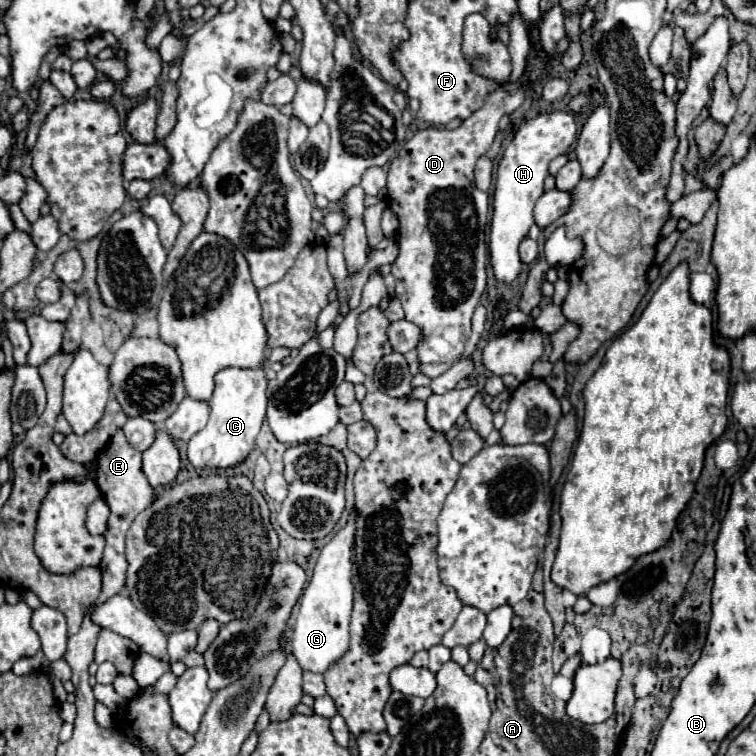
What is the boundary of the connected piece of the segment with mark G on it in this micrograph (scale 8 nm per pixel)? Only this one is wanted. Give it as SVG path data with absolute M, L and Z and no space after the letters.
M352 513L348 525L336 533L322 549L318 563L314 567L314 575L302 595L300 611L296 617L294 633L292 633L292 655L300 663L304 671L326 673L326 669L336 663L350 645L348 623L352 612L352 551L354 551L354 517Z

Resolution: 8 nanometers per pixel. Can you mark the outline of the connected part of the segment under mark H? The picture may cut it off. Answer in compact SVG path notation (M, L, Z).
M552 111L538 115L534 119L524 121L514 139L506 147L498 171L496 171L496 185L494 185L494 217L490 225L490 263L494 277L502 283L512 283L520 273L520 257L518 245L528 235L528 229L534 225L534 203L544 193L544 179L548 175L548 165L558 155L566 153L566 149L576 139L576 121L572 113L566 111Z

